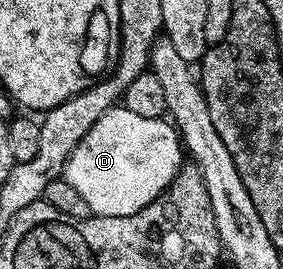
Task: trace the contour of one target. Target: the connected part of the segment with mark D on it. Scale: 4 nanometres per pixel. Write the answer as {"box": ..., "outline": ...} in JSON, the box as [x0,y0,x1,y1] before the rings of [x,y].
{"box":[63,106,182,216],"outline":[[[118,106],[107,110],[107,114],[87,130],[65,164],[63,179],[80,194],[90,213],[130,216],[164,192],[182,167],[181,138],[168,119],[142,118]]]}

